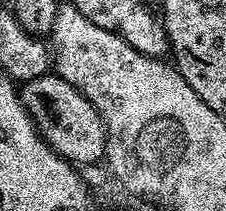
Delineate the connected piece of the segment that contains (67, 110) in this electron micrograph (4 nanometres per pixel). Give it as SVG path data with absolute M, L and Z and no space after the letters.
M50 74L34 80L26 80L20 85L19 95L33 125L55 151L74 166L81 164L101 164L105 159L105 123L103 118L63 77Z

